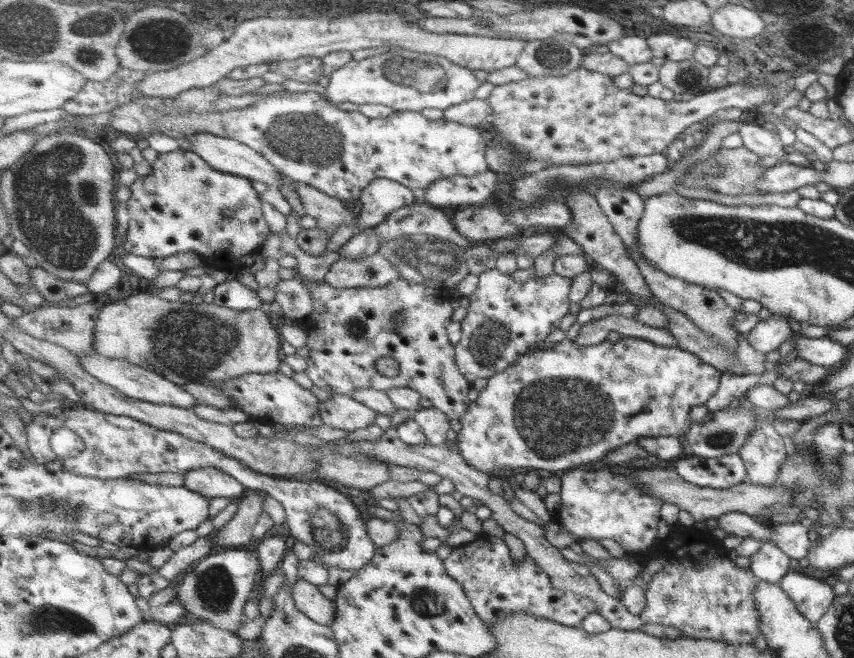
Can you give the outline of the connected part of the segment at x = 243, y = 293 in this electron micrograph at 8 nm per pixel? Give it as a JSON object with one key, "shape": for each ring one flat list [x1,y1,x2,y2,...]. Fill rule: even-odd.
{"shape":[[223,282,214,289,213,304,235,310,262,309,264,302,256,290,247,289,239,282]]}

